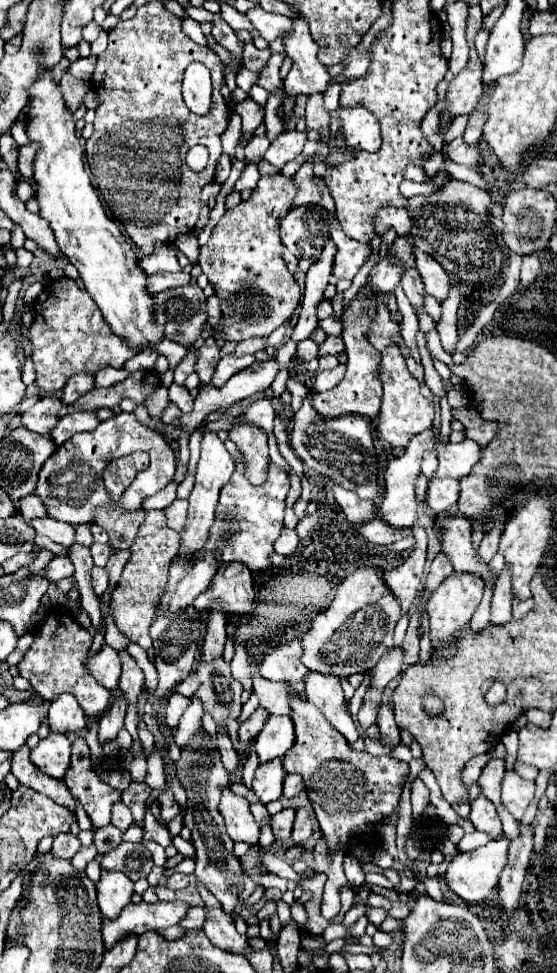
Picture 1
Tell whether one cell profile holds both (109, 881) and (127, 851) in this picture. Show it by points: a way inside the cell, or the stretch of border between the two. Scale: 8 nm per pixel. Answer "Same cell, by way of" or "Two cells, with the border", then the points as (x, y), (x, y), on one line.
Two cells, with the border (102, 868), (105, 868), (106, 870), (121, 872), (122, 874), (125, 874), (134, 883)

